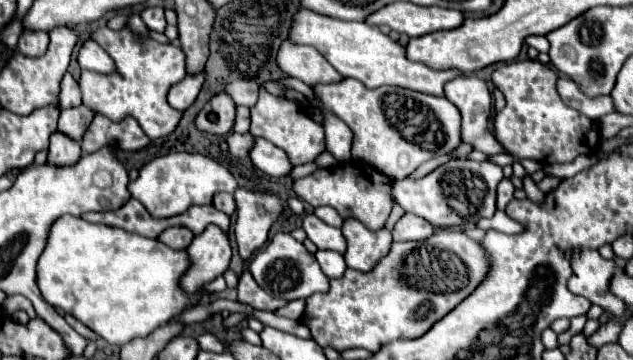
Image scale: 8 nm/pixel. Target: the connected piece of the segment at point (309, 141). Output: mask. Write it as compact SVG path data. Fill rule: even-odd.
M262 87L260 89L260 99L250 109L250 113L252 113L250 133L258 135L258 137L264 137L270 143L274 143L276 147L280 147L288 155L288 159L290 159L290 163L294 167L310 163L320 153L326 151L326 141L324 141L324 129L322 129L322 125L316 123L310 115L306 115L306 111L298 103L294 103L290 99L284 99L284 97L274 97L274 95L270 95Z

